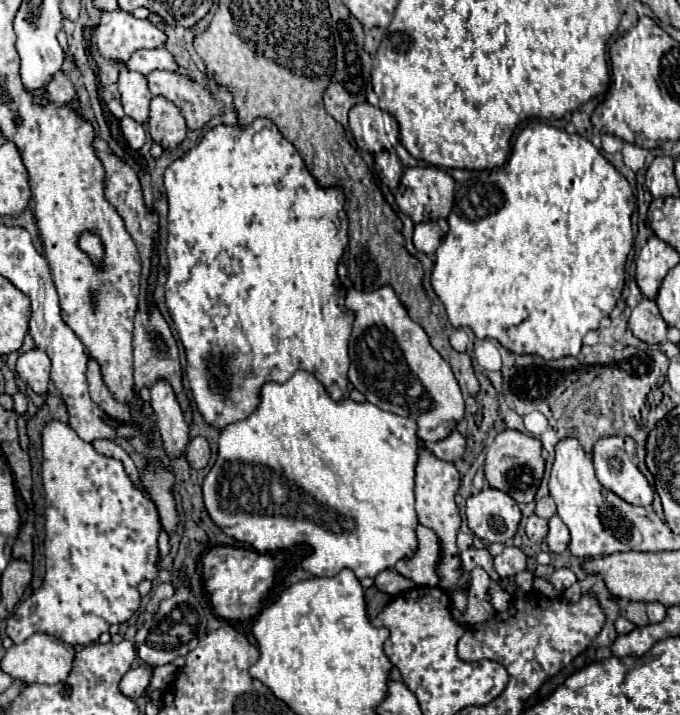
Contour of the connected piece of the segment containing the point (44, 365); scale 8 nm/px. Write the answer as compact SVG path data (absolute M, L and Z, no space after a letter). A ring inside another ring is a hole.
M32 349L18 357L16 373L38 395L44 395L50 385L50 359L44 351Z

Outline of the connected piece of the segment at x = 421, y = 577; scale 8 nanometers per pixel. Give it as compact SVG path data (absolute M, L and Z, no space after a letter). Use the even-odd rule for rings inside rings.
M416 527L418 537L418 549L410 559L402 559L396 563L396 571L408 579L412 579L416 585L422 587L436 587L438 585L438 573L436 563L440 559L440 539L438 535L424 527Z

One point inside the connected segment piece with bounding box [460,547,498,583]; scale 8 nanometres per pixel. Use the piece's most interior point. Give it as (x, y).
(471, 558)

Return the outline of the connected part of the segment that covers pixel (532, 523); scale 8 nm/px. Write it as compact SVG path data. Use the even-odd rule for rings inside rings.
M530 515L528 523L526 523L526 535L530 537L530 541L542 543L544 537L548 535L548 521L538 515Z

